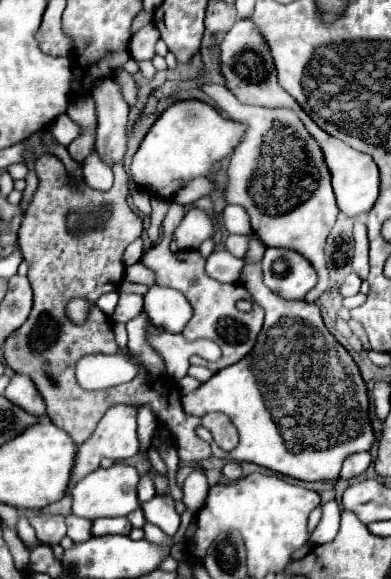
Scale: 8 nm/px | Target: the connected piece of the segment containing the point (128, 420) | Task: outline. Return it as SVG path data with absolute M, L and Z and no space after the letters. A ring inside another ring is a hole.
M113 405L105 415L103 419L97 423L97 429L95 429L95 435L91 435L83 445L79 445L79 451L77 451L77 459L75 459L75 467L73 467L73 481L71 481L71 487L75 487L75 483L79 479L83 479L85 475L89 475L91 471L95 471L101 463L101 459L109 457L113 461L125 461L129 457L133 457L135 453L139 451L139 437L137 437L137 409L133 405Z

